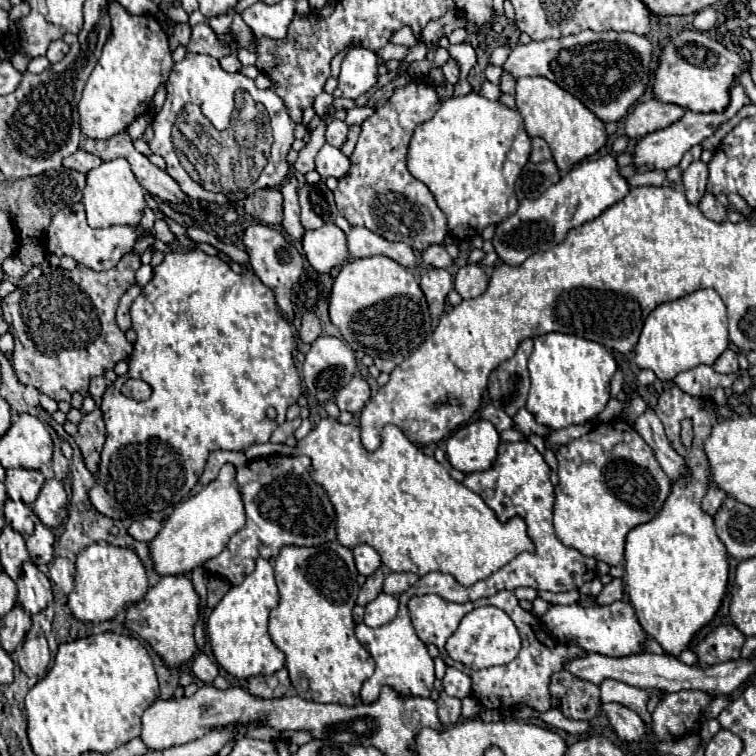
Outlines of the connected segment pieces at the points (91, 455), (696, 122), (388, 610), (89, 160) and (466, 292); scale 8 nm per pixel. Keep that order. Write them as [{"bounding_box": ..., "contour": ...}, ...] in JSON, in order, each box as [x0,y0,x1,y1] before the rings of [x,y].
[{"bounding_box":[73,406,105,474],"contour":[[[95,406],[93,412],[85,414],[77,426],[79,426],[79,430],[73,438],[83,454],[87,470],[91,474],[95,474],[99,468],[99,454],[105,444],[105,424],[103,424],[103,416],[101,416],[99,406]]]},{"bounding_box":[631,84,751,172],"contour":[[[737,84],[737,86],[731,88],[731,104],[729,104],[729,108],[727,108],[725,112],[719,112],[719,114],[695,114],[695,112],[687,110],[685,116],[683,116],[679,122],[671,124],[669,128],[657,130],[657,132],[651,132],[651,134],[643,136],[643,138],[635,144],[635,148],[633,148],[633,152],[631,152],[635,170],[637,170],[637,172],[647,172],[647,170],[669,170],[669,168],[673,168],[673,166],[679,166],[683,154],[685,154],[691,146],[701,144],[705,138],[709,138],[725,120],[733,118],[745,104],[751,104],[751,102],[749,102],[749,98],[745,96],[743,86]]]},{"bounding_box":[365,594,397,628],"contour":[[[379,594],[373,602],[365,606],[365,624],[371,628],[379,628],[391,622],[397,614],[397,598],[389,594]]]},{"bounding_box":[63,148,101,174],"contour":[[[81,148],[63,160],[65,168],[71,168],[71,170],[77,170],[83,174],[87,174],[91,168],[97,168],[99,164],[101,164],[101,160],[97,156],[91,156],[89,152],[83,152]]]},{"bounding_box":[455,264,487,298],"contour":[[[469,264],[459,268],[455,274],[455,290],[461,294],[461,298],[477,298],[487,290],[487,274],[479,264]]]}]

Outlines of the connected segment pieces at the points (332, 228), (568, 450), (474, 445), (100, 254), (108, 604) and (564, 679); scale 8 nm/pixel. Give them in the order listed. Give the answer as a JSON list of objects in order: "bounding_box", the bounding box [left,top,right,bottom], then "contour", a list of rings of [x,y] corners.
[{"bounding_box":[303,222,349,274],"contour":[[[333,222],[323,224],[317,230],[307,230],[303,236],[303,250],[309,264],[323,274],[331,272],[335,266],[343,266],[349,256],[347,236]]]},{"bounding_box":[553,420,671,566],"contour":[[[611,420],[607,424],[595,426],[585,436],[561,446],[557,450],[557,462],[559,484],[555,486],[553,504],[553,524],[557,538],[565,546],[575,548],[595,560],[603,560],[609,566],[623,564],[623,546],[627,532],[657,516],[663,500],[667,500],[667,492],[671,486],[671,480],[661,470],[653,450],[645,444],[645,440],[635,432],[629,422]]]},{"bounding_box":[447,420,499,474],"contour":[[[475,420],[447,438],[447,460],[465,474],[487,470],[497,456],[499,432],[487,420]]]},{"bounding_box":[47,204,137,270],"contour":[[[73,204],[59,210],[47,228],[47,252],[57,256],[71,256],[75,262],[93,268],[93,270],[109,270],[113,268],[121,256],[131,252],[137,242],[137,230],[131,226],[109,226],[109,228],[91,228],[85,218],[83,204]]]},{"bounding_box":[67,543,147,622],"contour":[[[94,543],[77,556],[75,590],[67,596],[71,612],[77,620],[105,622],[117,616],[117,610],[139,602],[147,592],[147,570],[133,548],[108,543]]]},{"bounding_box":[549,672,599,720],"contour":[[[555,672],[549,682],[553,706],[571,720],[591,720],[599,712],[599,688],[585,680],[575,680],[569,672]]]}]

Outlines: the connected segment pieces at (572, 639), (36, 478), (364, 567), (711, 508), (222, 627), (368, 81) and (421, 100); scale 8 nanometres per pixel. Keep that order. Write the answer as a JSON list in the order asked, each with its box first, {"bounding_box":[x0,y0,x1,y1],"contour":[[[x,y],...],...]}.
[{"bounding_box":[541,602,649,656],"contour":[[[613,602],[609,606],[579,606],[579,604],[569,604],[569,606],[551,606],[549,612],[541,618],[545,628],[559,638],[561,644],[575,644],[587,652],[597,652],[597,654],[605,654],[605,656],[631,656],[631,654],[639,654],[643,652],[641,644],[649,638],[641,624],[637,622],[635,610],[629,602]]]},{"bounding_box":[5,468,45,504],"contour":[[[25,468],[6,469],[5,486],[8,498],[33,504],[45,478],[39,470],[25,470]]]},{"bounding_box":[353,544,381,576],"contour":[[[369,544],[355,546],[353,556],[355,556],[355,564],[357,564],[359,574],[363,574],[363,576],[371,576],[371,572],[375,572],[375,568],[381,566],[379,554]]]},{"bounding_box":[701,486,727,516],"contour":[[[711,486],[711,488],[709,488],[709,492],[703,496],[703,502],[701,502],[703,510],[705,510],[707,514],[715,516],[715,514],[717,514],[717,510],[721,508],[721,502],[723,502],[723,498],[725,498],[725,496],[727,496],[727,494],[725,494],[721,488]]]},{"bounding_box":[207,558,285,678],"contour":[[[259,558],[255,570],[239,584],[233,586],[223,600],[213,608],[207,618],[207,634],[219,666],[223,666],[235,678],[249,678],[255,674],[271,674],[283,668],[285,654],[273,644],[267,632],[269,612],[279,604],[279,590],[269,560]]]},{"bounding_box":[339,48,377,98],"contour":[[[353,48],[341,64],[339,90],[343,98],[359,98],[377,82],[377,54],[367,48]]]},{"bounding_box":[333,80,447,252],"contour":[[[411,80],[403,88],[397,88],[393,96],[361,124],[357,146],[349,156],[351,168],[339,178],[333,192],[341,216],[351,226],[365,226],[385,240],[403,242],[417,252],[427,250],[431,244],[443,244],[447,236],[445,214],[439,210],[431,190],[409,174],[405,162],[415,126],[431,120],[441,102],[443,98],[431,84]]]}]

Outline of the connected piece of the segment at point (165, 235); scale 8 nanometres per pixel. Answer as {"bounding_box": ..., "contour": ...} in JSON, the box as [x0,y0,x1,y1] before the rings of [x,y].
{"bounding_box":[151,218,175,244],"contour":[[[157,218],[157,220],[155,220],[155,226],[153,226],[151,234],[153,234],[157,240],[163,240],[165,244],[173,244],[173,242],[175,242],[175,236],[171,234],[165,218]]]}

